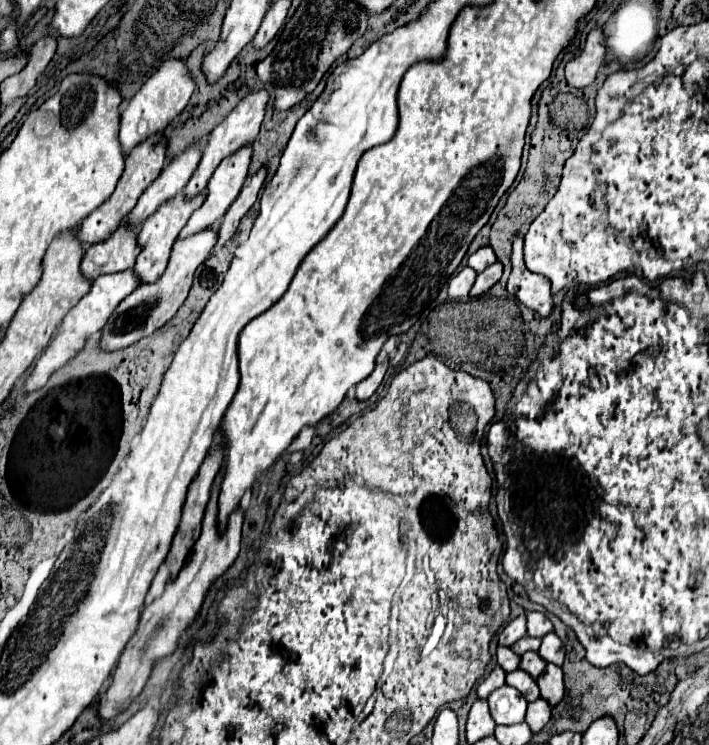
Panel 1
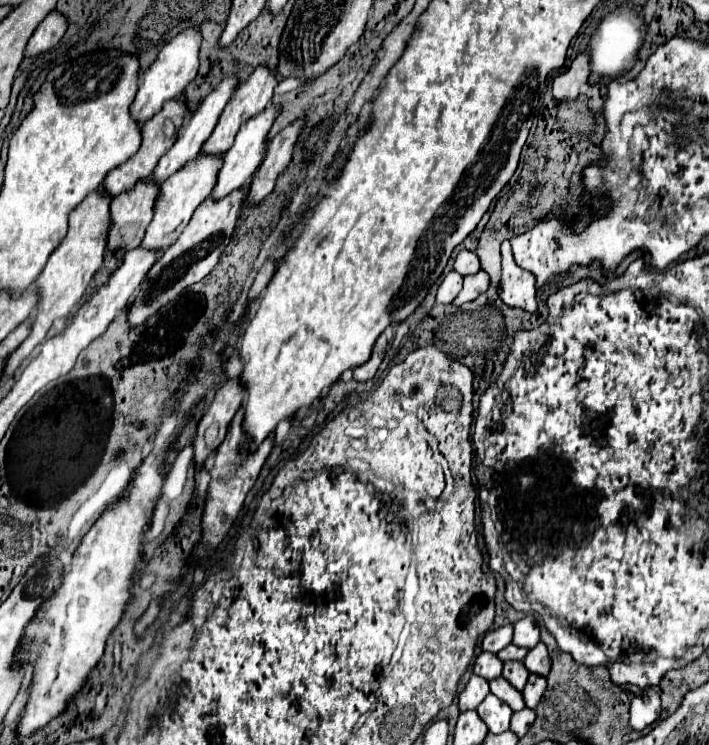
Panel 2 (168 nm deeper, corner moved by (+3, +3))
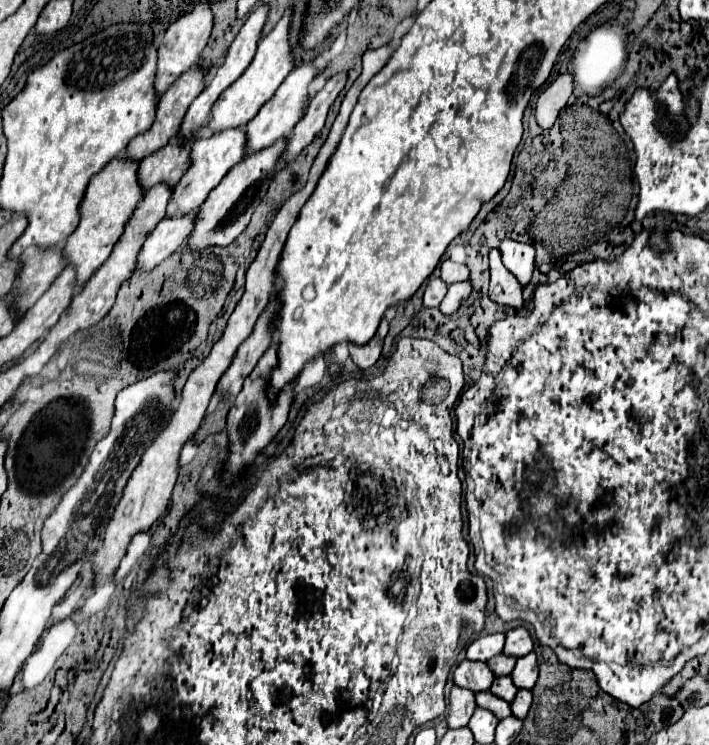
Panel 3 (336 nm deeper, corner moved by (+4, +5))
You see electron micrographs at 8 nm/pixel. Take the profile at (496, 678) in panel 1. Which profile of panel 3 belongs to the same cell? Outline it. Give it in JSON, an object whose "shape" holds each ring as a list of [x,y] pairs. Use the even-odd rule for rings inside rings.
{"shape":[[[452,687],[450,691],[450,713],[448,713],[448,727],[458,729],[464,727],[476,709],[474,691],[466,687]]]}

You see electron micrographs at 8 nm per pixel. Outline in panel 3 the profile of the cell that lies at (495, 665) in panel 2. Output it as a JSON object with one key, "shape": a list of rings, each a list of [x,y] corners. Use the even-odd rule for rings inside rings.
{"shape":[[[462,661],[454,671],[454,683],[472,691],[486,691],[494,681],[492,669],[484,661]]]}

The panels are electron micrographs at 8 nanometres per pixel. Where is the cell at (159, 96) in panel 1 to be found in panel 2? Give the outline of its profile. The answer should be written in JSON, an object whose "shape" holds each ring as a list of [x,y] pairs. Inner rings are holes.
{"shape":[[[193,27],[193,31],[181,31],[181,35],[175,35],[157,55],[153,65],[143,73],[139,93],[135,97],[135,103],[131,107],[131,113],[137,123],[145,123],[151,119],[165,101],[177,99],[185,87],[195,79],[197,69],[199,69],[199,49],[201,49],[201,33],[199,27]]]}

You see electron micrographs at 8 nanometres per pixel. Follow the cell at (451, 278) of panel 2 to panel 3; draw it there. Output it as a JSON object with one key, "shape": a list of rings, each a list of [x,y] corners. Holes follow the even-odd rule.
{"shape":[[[440,277],[432,279],[424,291],[424,307],[438,307],[448,291],[448,283],[444,283]]]}

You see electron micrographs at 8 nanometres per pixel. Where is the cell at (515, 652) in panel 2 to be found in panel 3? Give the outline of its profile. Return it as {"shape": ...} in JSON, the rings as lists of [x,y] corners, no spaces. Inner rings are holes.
{"shape":[[[500,653],[500,655],[496,655],[496,657],[492,657],[488,661],[488,667],[496,675],[510,675],[512,669],[514,669],[514,665],[516,665],[516,657],[510,657],[510,655],[504,655],[504,653]]]}

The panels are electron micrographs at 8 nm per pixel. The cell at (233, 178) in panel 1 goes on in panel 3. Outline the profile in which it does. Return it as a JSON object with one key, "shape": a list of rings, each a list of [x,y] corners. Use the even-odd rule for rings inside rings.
{"shape":[[[306,61],[300,67],[292,69],[292,73],[284,79],[284,83],[276,89],[272,99],[268,103],[264,103],[262,109],[256,113],[256,117],[252,121],[248,121],[248,125],[244,127],[244,131],[246,131],[244,155],[266,149],[266,147],[274,145],[278,139],[288,137],[288,133],[292,133],[292,125],[296,125],[296,121],[300,119],[300,113],[304,111],[304,105],[308,103],[306,87],[316,77],[316,73],[318,73],[318,69],[312,65],[312,61]]]}

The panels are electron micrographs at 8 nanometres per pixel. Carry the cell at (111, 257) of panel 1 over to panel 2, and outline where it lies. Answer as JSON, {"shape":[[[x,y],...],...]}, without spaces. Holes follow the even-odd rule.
{"shape":[[[143,179],[133,191],[123,191],[111,201],[111,231],[107,247],[119,255],[141,243],[153,217],[153,203],[159,195],[159,183]]]}

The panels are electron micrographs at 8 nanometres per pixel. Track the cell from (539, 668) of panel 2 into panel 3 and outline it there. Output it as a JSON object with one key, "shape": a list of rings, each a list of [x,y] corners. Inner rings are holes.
{"shape":[[[532,651],[518,659],[512,671],[512,679],[518,689],[532,689],[532,685],[536,685],[536,677],[538,677],[538,661],[536,661],[536,653]]]}

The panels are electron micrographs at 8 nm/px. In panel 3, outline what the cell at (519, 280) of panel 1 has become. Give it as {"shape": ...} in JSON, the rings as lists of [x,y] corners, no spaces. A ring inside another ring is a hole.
{"shape":[[[500,249],[490,251],[490,299],[494,303],[500,303],[504,307],[514,307],[522,309],[524,299],[522,299],[522,285],[520,281],[504,267]]]}

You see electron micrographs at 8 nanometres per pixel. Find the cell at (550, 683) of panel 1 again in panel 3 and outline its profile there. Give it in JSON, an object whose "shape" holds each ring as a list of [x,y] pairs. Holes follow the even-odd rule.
{"shape":[[[520,689],[518,695],[516,695],[516,699],[510,703],[510,707],[512,707],[512,715],[524,719],[524,717],[528,715],[530,705],[532,705],[532,691],[530,691],[530,689]]]}

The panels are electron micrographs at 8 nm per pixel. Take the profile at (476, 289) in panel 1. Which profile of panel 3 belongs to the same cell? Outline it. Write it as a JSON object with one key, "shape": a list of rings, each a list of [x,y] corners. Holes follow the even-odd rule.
{"shape":[[[458,281],[458,283],[452,283],[444,301],[440,303],[440,311],[444,315],[452,315],[458,311],[458,307],[462,305],[464,299],[468,299],[472,293],[472,283],[470,281]]]}

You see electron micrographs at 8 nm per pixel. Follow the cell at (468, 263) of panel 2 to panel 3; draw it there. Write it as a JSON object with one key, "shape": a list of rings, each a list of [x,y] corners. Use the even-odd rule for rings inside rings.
{"shape":[[[446,259],[444,263],[442,263],[442,267],[440,267],[440,277],[450,285],[450,283],[454,283],[454,281],[464,281],[464,279],[468,279],[470,277],[470,271],[466,269],[466,265],[464,263],[454,263],[452,259]]]}

